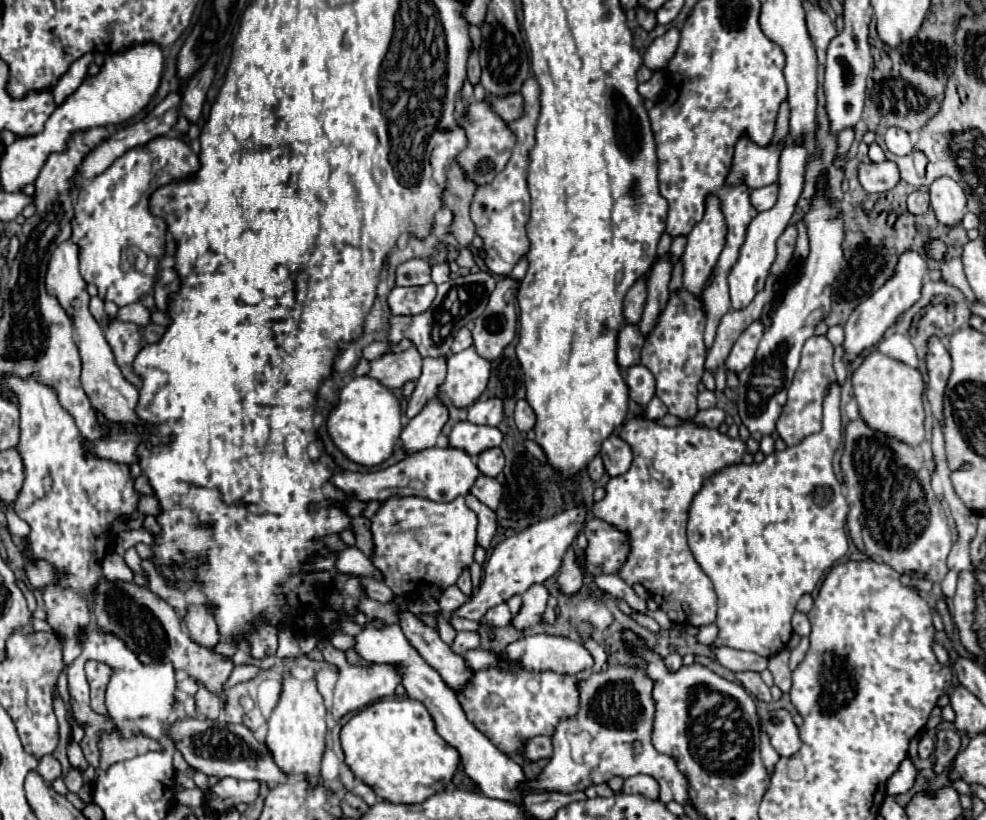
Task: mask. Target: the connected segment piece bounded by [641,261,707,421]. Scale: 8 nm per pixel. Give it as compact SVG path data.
M681 261L673 267L671 283L669 283L669 303L659 315L659 321L651 335L647 335L641 363L655 375L657 381L657 397L667 405L669 415L679 417L681 421L693 419L697 409L697 385L705 371L707 347L703 345L703 329L705 329L705 313L701 307L701 299L687 293L681 285Z

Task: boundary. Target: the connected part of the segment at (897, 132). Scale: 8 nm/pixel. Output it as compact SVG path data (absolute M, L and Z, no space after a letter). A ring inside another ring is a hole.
M889 127L885 131L885 145L895 155L909 155L911 149L913 149L909 133L903 131L903 129L899 129L899 127Z

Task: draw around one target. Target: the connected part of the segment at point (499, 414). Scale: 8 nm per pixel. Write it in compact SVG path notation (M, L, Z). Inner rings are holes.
M489 399L489 401L477 401L467 411L467 421L475 425L499 425L503 419L503 401L501 399Z

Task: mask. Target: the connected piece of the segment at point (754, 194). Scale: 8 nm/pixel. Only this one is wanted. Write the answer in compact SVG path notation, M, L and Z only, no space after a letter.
M767 185L767 187L761 187L761 189L753 189L751 191L751 205L757 209L757 211L767 211L775 205L777 201L777 185Z

